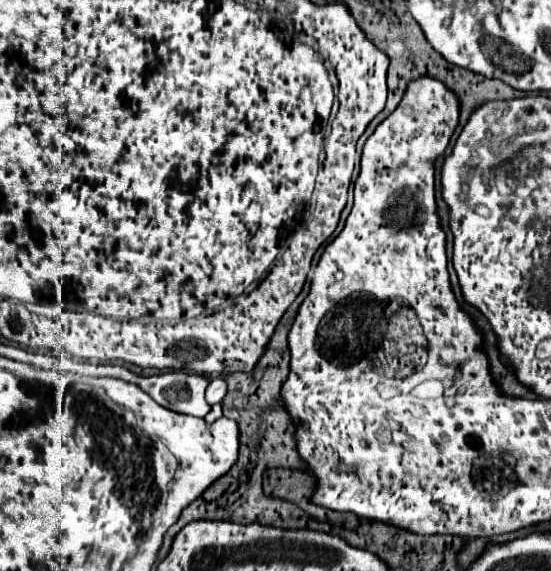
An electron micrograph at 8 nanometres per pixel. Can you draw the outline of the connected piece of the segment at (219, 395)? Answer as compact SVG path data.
M214 378L207 387L206 400L213 406L222 401L227 393L227 384L222 378Z

